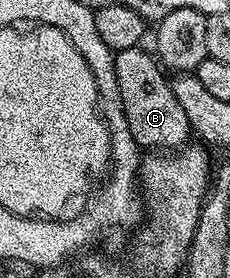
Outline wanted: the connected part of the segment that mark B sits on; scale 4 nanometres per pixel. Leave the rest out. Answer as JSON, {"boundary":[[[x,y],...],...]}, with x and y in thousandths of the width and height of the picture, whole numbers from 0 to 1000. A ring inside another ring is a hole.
{"boundary":[[[626,169],[530,176],[504,191],[496,255],[513,255],[513,327],[530,338],[530,399],[548,399],[557,468],[596,522],[643,543],[761,543],[822,518],[839,471],[809,428],[809,399],[791,399],[774,356],[757,356],[743,288],[722,273],[691,216],[648,180],[643,191]]]}

